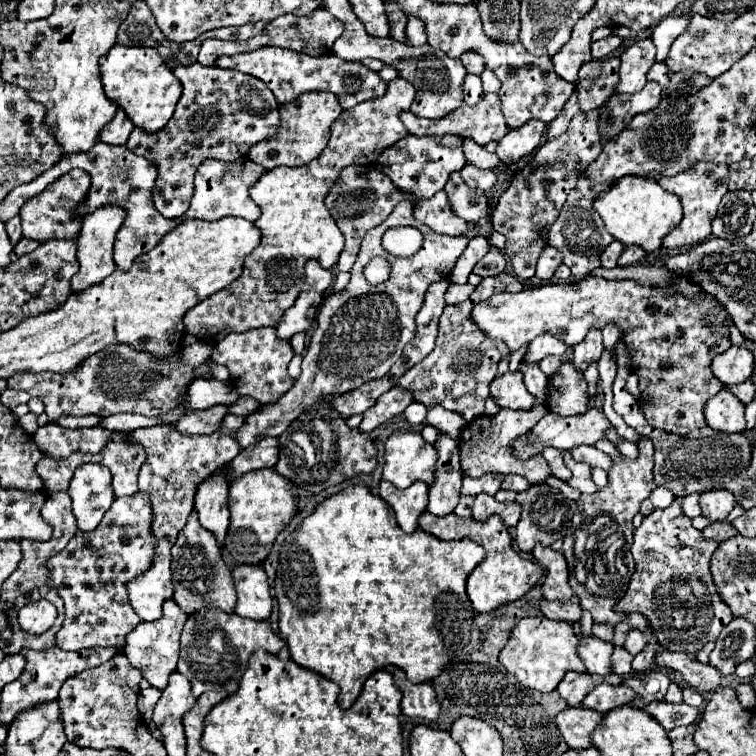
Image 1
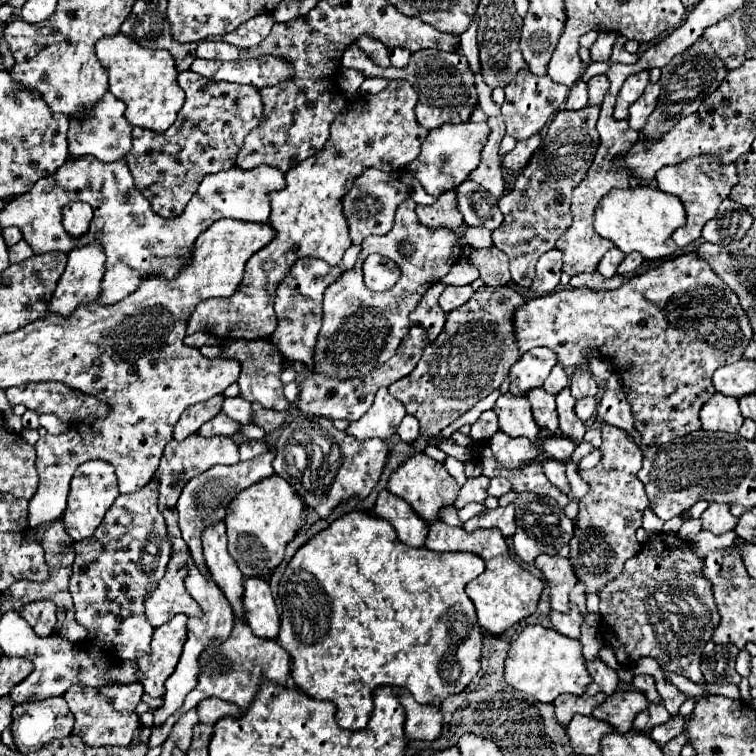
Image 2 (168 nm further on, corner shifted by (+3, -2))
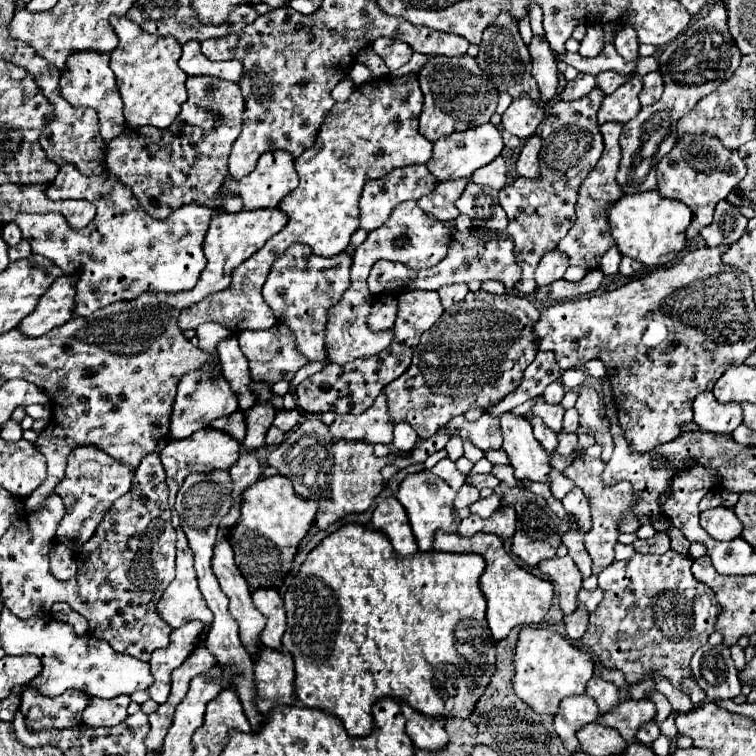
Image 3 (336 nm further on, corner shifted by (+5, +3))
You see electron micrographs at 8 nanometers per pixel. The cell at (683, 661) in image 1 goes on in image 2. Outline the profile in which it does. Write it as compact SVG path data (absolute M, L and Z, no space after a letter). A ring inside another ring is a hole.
M704 683L704 685L710 694L723 695L735 700L741 699L739 688L735 684Z

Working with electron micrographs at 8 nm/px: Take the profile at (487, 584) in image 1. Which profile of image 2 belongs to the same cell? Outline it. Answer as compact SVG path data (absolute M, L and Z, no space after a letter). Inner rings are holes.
M435 521L429 525L425 547L431 551L471 551L485 559L485 571L465 587L469 599L473 599L473 605L477 609L477 621L483 627L483 631L491 635L501 635L513 623L529 617L535 611L539 595L543 591L543 581L531 575L527 569L523 569L515 559L511 559L509 547L501 531L475 529L467 533L463 527L451 527L441 521Z

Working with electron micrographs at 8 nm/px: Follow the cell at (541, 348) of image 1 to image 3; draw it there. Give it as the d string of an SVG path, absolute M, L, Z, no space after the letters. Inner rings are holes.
M539 352L535 356L535 360L527 366L527 370L523 374L523 380L519 382L515 394L509 394L503 402L499 402L499 406L492 406L489 414L501 416L501 414L513 410L519 404L541 396L551 382L561 378L561 374L563 372L561 372L561 368L559 368L559 364L555 360L555 354Z

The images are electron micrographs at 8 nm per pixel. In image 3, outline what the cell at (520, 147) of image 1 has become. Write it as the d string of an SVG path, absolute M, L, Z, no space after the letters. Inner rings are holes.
M531 136L519 158L517 158L517 174L523 178L539 178L539 150L541 150L541 138L539 136Z

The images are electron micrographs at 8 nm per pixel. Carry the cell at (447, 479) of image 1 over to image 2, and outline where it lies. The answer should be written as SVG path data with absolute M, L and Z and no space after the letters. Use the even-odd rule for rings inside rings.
M453 505L441 507L441 511L439 511L439 521L447 523L447 525L457 525L457 527L463 525L463 523L459 521L459 517L457 517L457 509L455 509Z

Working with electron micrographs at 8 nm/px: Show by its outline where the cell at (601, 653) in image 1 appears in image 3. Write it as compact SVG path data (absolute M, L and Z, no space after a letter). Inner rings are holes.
M593 676L591 682L587 684L585 690L587 696L591 696L599 708L599 714L607 714L613 706L619 704L619 690L615 688L615 684L605 682L601 676Z

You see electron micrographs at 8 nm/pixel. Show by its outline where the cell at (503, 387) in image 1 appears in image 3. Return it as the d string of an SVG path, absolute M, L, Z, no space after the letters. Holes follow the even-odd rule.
M503 414L501 416L501 432L503 432L503 450L509 456L509 464L515 470L515 478L525 482L549 482L549 452L535 442L531 424L521 418Z

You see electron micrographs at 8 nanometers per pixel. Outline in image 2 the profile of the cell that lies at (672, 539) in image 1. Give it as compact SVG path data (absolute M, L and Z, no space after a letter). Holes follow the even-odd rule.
M677 533L651 535L643 543L641 551L625 563L625 569L615 583L609 583L599 591L599 599L605 627L599 629L599 635L603 643L613 647L619 665L631 665L639 657L655 657L667 671L685 675L695 683L703 683L703 673L699 669L701 653L719 627L721 617L715 607L711 583L703 577L703 557L695 555L687 541L683 541Z

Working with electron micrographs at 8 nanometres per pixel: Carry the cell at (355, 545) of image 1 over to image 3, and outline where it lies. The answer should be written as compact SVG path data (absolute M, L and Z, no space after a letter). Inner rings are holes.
M343 526L331 536L327 536L313 552L309 552L305 564L301 566L299 580L301 586L293 586L285 592L285 610L287 610L287 632L283 634L283 650L287 650L295 660L295 694L309 708L321 708L327 714L333 714L341 720L345 732L353 738L369 736L373 730L371 708L381 698L393 698L407 702L413 710L421 712L427 718L469 718L477 706L477 700L483 696L489 686L489 678L495 674L495 642L485 620L487 600L479 588L479 574L483 574L485 562L479 554L445 554L445 552L415 552L413 556L395 554L391 542L383 532L365 528L365 526Z

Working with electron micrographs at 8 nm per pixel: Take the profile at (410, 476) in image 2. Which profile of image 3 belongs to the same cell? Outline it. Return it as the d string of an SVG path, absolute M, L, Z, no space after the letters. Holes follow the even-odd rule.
M429 470L419 472L419 474L411 474L403 480L399 492L397 492L397 500L403 504L403 508L407 510L409 516L409 524L413 528L413 536L417 540L419 550L427 552L433 548L433 538L437 530L449 532L449 534L457 534L457 528L461 524L461 518L453 506L453 498L455 492L435 474L431 474Z

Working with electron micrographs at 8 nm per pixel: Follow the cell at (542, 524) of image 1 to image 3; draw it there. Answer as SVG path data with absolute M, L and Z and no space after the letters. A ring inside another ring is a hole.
M503 482L499 486L495 486L495 492L503 498L503 506L511 506L517 512L517 532L515 532L513 544L511 544L513 554L517 558L521 558L527 566L537 566L541 560L553 558L557 552L557 546L561 544L561 538L557 534L559 518L551 512L545 498L537 496L529 490L523 490L523 488L511 488Z

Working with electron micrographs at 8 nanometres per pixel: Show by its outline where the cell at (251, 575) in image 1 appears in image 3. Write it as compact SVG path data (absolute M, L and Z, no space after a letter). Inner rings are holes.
M255 590L253 604L267 618L267 628L263 630L263 636L261 636L263 644L267 648L281 652L281 636L287 630L281 596L277 594L277 590Z

